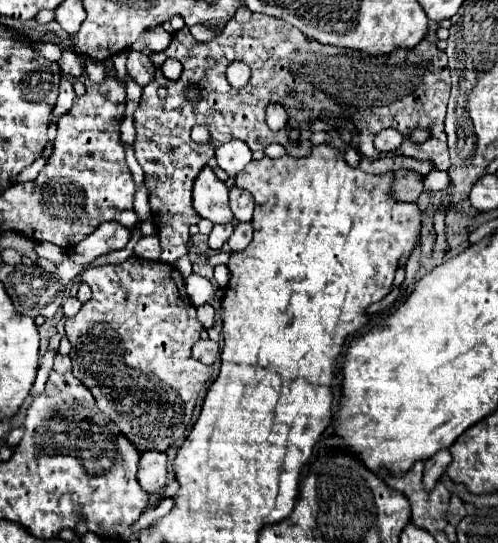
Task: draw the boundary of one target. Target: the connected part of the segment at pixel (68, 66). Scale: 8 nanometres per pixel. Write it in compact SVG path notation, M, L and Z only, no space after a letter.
M62 49L62 59L60 59L60 69L72 77L82 77L84 75L84 65L80 65L78 55L74 55L68 49Z

